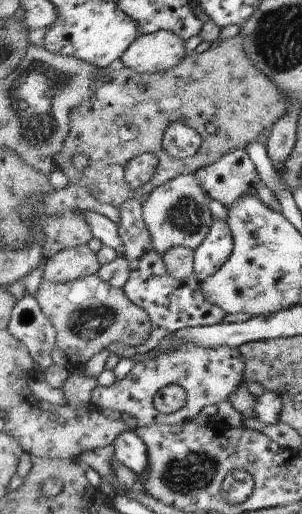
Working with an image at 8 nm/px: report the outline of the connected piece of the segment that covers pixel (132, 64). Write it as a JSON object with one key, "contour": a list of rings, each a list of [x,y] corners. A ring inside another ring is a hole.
{"contour":[[[160,30],[141,34],[124,54],[121,65],[141,74],[164,73],[184,61],[186,56],[184,40],[175,32]]]}

